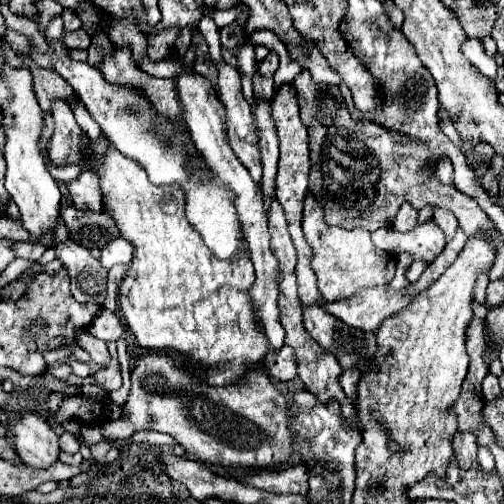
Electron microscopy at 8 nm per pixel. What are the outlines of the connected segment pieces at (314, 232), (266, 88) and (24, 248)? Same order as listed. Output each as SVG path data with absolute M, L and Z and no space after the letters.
M310 193L305 198L302 213L304 213L302 215L304 235L314 251L312 269L318 277L318 289L328 303L346 299L354 295L360 287L372 287L392 281L396 261L390 253L378 249L370 241L370 233L366 229L354 229L354 231L334 229L334 227L330 229L322 219L322 207L316 201L316 197Z
M258 73L254 75L254 95L258 99L264 99L264 101L270 101L274 99L274 81L272 79L264 79L260 77Z
M14 243L14 253L16 257L24 257L24 259L38 259L42 255L42 245L38 243Z

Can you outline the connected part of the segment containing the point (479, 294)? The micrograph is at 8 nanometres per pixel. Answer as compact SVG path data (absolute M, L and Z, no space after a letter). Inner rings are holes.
M486 271L486 273L482 273L482 275L480 275L480 277L478 277L476 280L476 285L474 288L474 299L480 304L485 302L486 286L489 282L488 275L489 271Z

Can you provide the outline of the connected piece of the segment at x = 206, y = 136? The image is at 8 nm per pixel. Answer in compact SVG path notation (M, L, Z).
M182 69L180 75L176 77L176 89L178 89L178 97L180 97L180 101L186 109L186 129L190 133L196 149L206 157L212 171L236 193L234 203L236 203L236 209L238 209L238 217L244 225L244 235L246 235L246 241L248 241L250 259L252 259L254 269L256 269L256 283L254 283L250 293L254 295L254 303L256 303L258 313L262 317L264 331L266 331L266 337L270 341L270 347L280 349L284 345L284 329L282 329L280 319L278 319L278 305L276 305L276 301L264 297L264 295L276 295L278 297L280 269L278 269L278 259L270 251L268 219L266 219L266 211L264 211L264 203L262 203L260 185L252 181L248 169L238 161L234 151L230 149L230 141L226 137L226 109L222 109L222 103L218 101L210 81L202 75L194 73L194 71Z

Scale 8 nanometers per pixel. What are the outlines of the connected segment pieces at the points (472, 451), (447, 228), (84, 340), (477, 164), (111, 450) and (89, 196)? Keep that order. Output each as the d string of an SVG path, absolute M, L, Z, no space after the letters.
M456 433L454 435L454 451L456 451L456 463L460 469L476 469L480 467L478 463L478 445L476 445L476 437L474 435L462 435Z
M434 207L434 219L440 225L440 229L446 233L446 241L450 241L458 227L458 219L454 217L454 213L450 213L448 209L442 209L442 207Z
M82 331L82 333L78 335L76 343L78 343L82 349L86 349L86 351L90 353L90 357L92 357L92 361L94 361L94 363L98 363L98 365L106 365L106 363L108 363L110 355L108 355L106 341L96 339L94 335L90 335L90 333Z
M460 139L460 149L474 171L492 163L494 149L490 143L470 143L468 139Z
M102 439L102 441L96 443L96 445L92 445L90 451L92 451L92 459L98 461L98 463L102 463L102 465L114 463L114 461L118 459L118 453L120 453L118 445L116 445L116 443L110 443L110 441L106 441L106 439Z
M82 171L74 183L66 183L70 189L70 201L80 209L102 211L102 197L98 197L98 175L94 171Z

